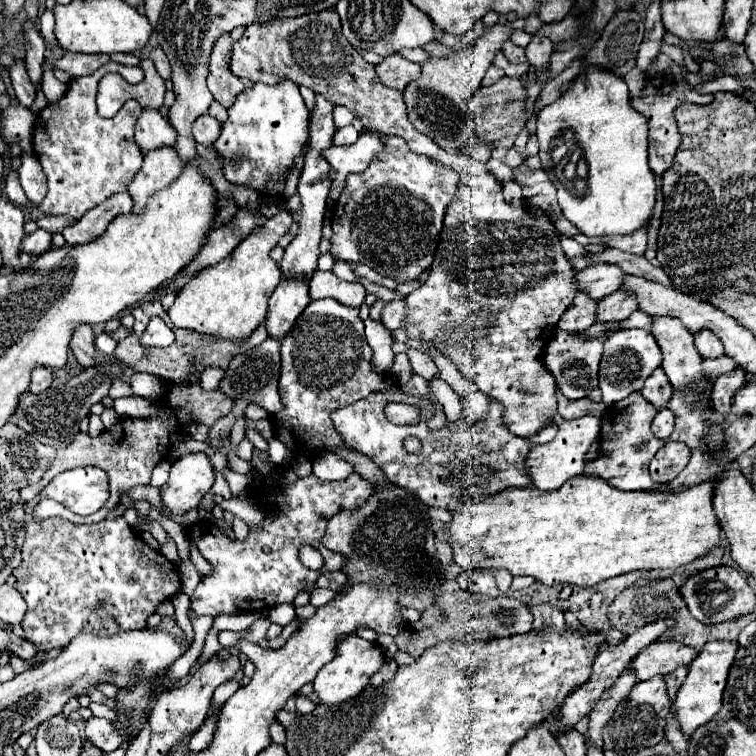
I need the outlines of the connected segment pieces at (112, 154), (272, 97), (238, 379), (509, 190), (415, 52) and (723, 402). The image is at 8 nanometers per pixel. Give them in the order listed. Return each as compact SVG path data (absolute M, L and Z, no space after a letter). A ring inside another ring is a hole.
M109 62L95 74L73 78L69 82L67 94L55 106L47 106L41 112L53 114L53 122L69 122L69 128L35 130L33 136L37 160L41 162L43 172L47 174L49 192L43 204L39 206L39 210L47 216L69 214L75 220L79 220L85 212L99 206L109 196L125 192L127 184L143 166L143 154L133 140L135 122L141 114L141 106L137 104L137 100L127 100L113 118L101 118L97 114L97 84L107 72L121 72L121 76L129 84L139 84L143 80L141 68L127 68L117 62Z
M283 80L275 86L253 84L237 96L229 108L229 118L221 126L221 136L213 144L223 158L223 176L231 184L249 186L261 196L283 200L285 172L303 152L309 138L309 112L299 94L299 86Z
M267 338L257 348L251 348L245 356L239 354L229 362L229 368L225 370L225 376L219 382L219 390L233 400L241 398L245 402L253 402L253 404L265 408L269 414L275 414L281 410L277 378L279 378L279 340Z
M517 182L505 184L503 194L505 194L505 200L507 200L511 206L523 206L523 204L525 204L525 198L523 198L523 194L521 194L521 186L517 186Z
M415 48L415 49L402 49L398 52L399 55L402 57L408 59L409 61L418 63L422 65L424 62L426 62L429 59L429 55L423 48Z
M741 368L729 372L729 374L721 374L715 384L713 384L713 408L719 412L719 414L729 414L731 410L731 400L733 400L733 394L745 384L745 372Z

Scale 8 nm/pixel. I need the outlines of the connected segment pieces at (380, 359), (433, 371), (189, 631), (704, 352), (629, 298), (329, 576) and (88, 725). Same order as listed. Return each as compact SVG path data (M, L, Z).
M367 318L365 320L365 336L369 346L373 348L373 368L383 374L389 372L395 360L395 352L393 352L393 336L391 330L387 330L381 322Z
M409 348L407 354L409 354L409 362L411 362L415 374L421 374L423 378L429 378L429 380L431 380L433 376L437 376L439 370L437 370L435 362L433 362L427 354L423 354L423 352L419 352L419 350L413 350L413 348Z
M178 593L171 599L171 602L175 609L176 622L186 634L184 644L190 646L194 640L194 631L188 617L190 599L185 593Z
M699 330L695 334L695 348L703 358L719 358L723 356L721 340L711 330Z
M617 290L597 304L597 322L621 322L637 310L637 300L633 294Z
M337 570L337 572L325 572L319 576L316 585L323 588L331 588L333 592L339 592L347 582L347 576Z
M89 718L85 722L85 740L93 742L101 752L113 752L125 742L125 736L119 734L109 720Z

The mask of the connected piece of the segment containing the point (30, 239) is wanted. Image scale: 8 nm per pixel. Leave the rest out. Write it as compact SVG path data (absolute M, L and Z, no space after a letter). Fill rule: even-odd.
M39 228L33 234L25 234L21 252L27 252L31 256L39 256L39 254L43 254L43 252L47 252L51 248L51 240L53 240L53 234Z

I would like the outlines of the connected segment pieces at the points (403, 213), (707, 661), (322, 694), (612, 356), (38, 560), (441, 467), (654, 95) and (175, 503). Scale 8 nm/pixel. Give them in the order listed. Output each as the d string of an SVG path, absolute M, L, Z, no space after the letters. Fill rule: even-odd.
M383 136L383 144L385 148L381 150L381 154L369 164L369 168L361 174L349 174L347 176L347 186L341 194L341 198L337 200L335 204L335 214L333 214L333 236L331 236L331 256L335 260L343 260L343 262L349 262L349 264L367 264L371 266L375 272L379 272L381 276L387 276L387 278L393 278L395 282L407 282L407 280L417 280L419 274L423 270L427 270L433 262L433 256L435 256L435 250L437 250L437 242L439 242L439 234L441 234L441 228L443 228L443 218L445 218L445 208L447 204L453 200L455 192L457 192L457 184L459 184L459 176L451 170L451 168L445 168L445 166L439 166L439 164L433 164L427 156L419 156L415 152L409 150L407 142L399 136Z
M713 640L705 644L701 654L689 666L687 680L679 688L677 700L675 700L675 716L681 722L681 730L685 736L691 736L699 726L709 722L719 712L723 690L725 690L727 676L729 676L729 666L733 664L735 654L737 654L737 642Z
M349 634L349 638L343 638L343 642L337 644L337 656L333 656L333 660L327 662L315 676L313 692L317 694L319 702L327 706L353 700L359 692L367 688L369 678L381 670L383 662L385 662L385 654L377 642L367 642L355 634Z
M621 330L609 336L603 344L599 388L603 392L605 404L615 404L627 398L631 392L641 390L643 382L651 376L655 368L661 366L661 350L649 330Z
M27 502L25 504L25 512L28 513L27 520L25 522L25 542L23 542L23 560L21 564L13 570L13 576L15 576L15 588L21 592L21 596L25 598L29 610L25 614L25 620L21 622L23 630L25 630L25 638L29 642L33 642L39 650L47 652L47 650L53 650L53 648L65 648L71 638L75 638L77 634L81 632L87 632L87 634L97 634L97 636L109 636L109 634L117 634L117 632L125 632L125 630L133 630L133 628L145 628L147 626L147 616L155 612L155 606L161 604L163 600L169 600L173 594L179 592L181 588L181 578L179 578L179 568L175 564L171 564L163 554L159 554L157 550L151 550L131 528L129 524L123 520L123 516L117 516L113 520L101 520L101 522L95 522L95 524L71 524L69 520L63 520L63 518L49 518L45 522L35 522L33 520L33 508L37 502Z
M391 388L385 392L375 392L369 398L341 410L335 410L331 414L331 420L347 446L361 454L367 454L385 472L389 482L411 490L427 506L439 506L453 512L461 506L463 498L483 500L487 496L499 494L505 488L531 486L531 478L527 476L523 466L531 444L525 442L525 438L511 434L503 426L503 406L497 400L491 400L487 420L479 422L477 426L471 426L465 418L461 418L457 424L449 422L443 430L431 432L427 428L427 418L431 418L435 412L435 406L431 406L427 400L409 398L399 388ZM387 402L415 406L421 412L419 424L391 424L383 412ZM407 436L419 438L419 454L409 454L403 448L403 440Z
M661 80L659 82L659 88L643 88L641 96L637 98L631 98L631 106L643 114L649 122L649 166L651 170L661 176L665 174L671 164L673 164L673 158L675 158L675 152L681 144L681 134L677 130L677 122L675 122L675 108L681 104L681 102L695 102L695 104L711 104L711 94L697 94L695 90L691 90L687 86L687 82L665 82Z
M187 454L181 456L171 466L169 480L161 486L163 510L171 514L185 514L199 506L201 498L209 492L215 482L213 466L207 454Z

